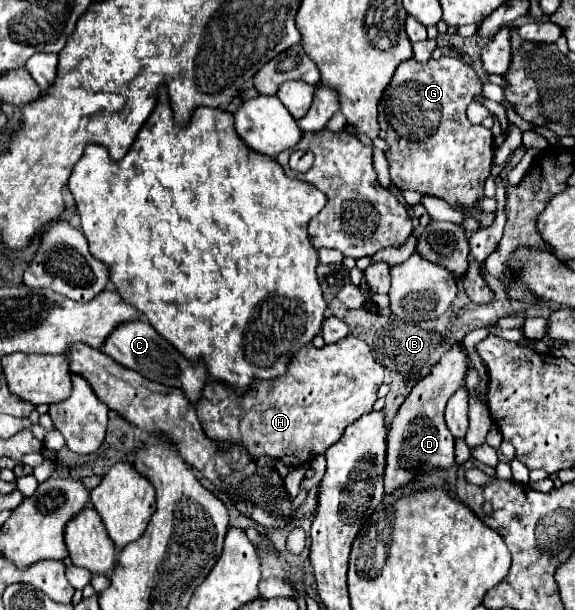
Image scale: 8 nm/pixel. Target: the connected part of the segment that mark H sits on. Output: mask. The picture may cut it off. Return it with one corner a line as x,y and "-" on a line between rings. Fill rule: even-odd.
347,335
333,345
323,345
321,349
313,347
313,343
303,345
287,365
287,371
283,375
275,379
255,379
255,383
251,383
251,387
247,387
243,393
235,393
235,389
229,389
221,381
211,379
205,385
195,409
201,427
211,441
229,445
241,443
253,461
257,461
261,455
269,455
273,459
281,459
287,467
299,467
325,453
327,447
341,439
347,425
373,411
373,405
379,399
377,391
381,383
383,367
373,359
367,343
353,335

